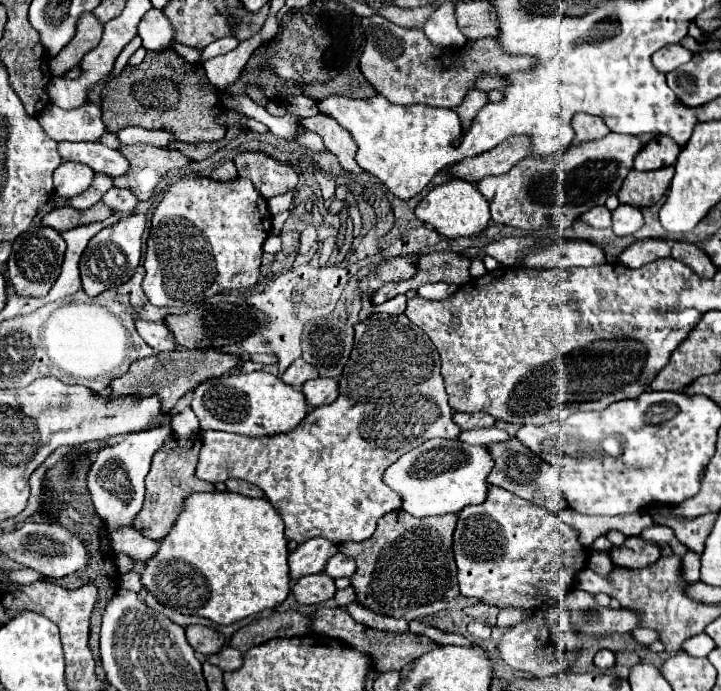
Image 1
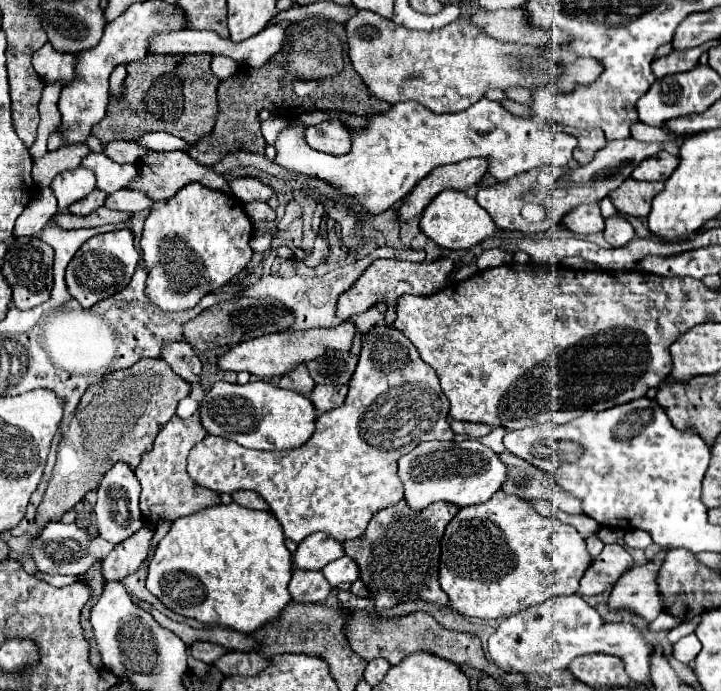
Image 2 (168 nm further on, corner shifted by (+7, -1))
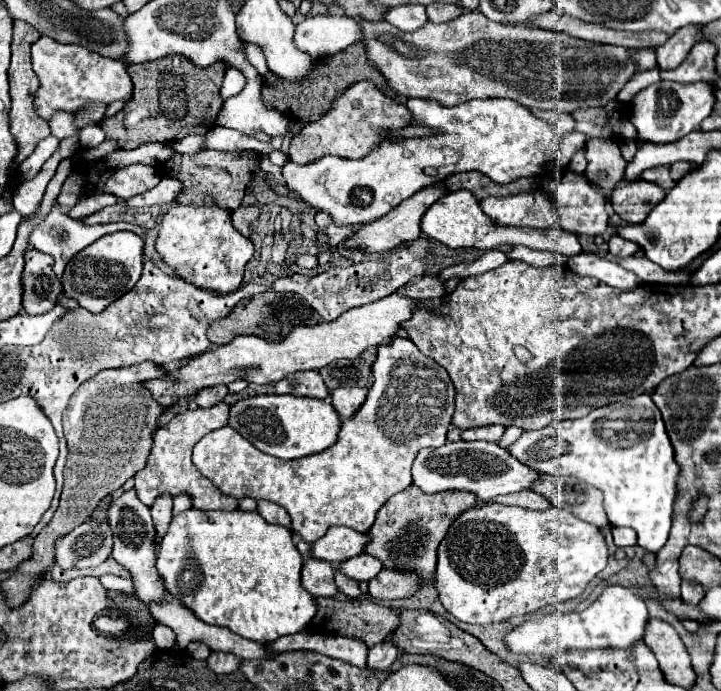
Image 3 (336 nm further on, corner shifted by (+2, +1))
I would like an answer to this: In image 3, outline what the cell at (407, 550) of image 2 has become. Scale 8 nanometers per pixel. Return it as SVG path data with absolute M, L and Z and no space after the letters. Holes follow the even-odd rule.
M410 485L406 491L396 493L386 505L378 511L378 517L370 531L368 545L364 553L382 561L384 569L398 569L398 571L414 571L422 577L422 583L434 581L436 571L436 551L440 541L444 539L452 521L470 505L476 505L476 495L466 491L444 491L426 495L416 485Z

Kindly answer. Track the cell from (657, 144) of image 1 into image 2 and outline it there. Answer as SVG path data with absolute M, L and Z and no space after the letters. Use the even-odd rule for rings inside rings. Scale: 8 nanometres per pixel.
M663 151L661 155L653 157L653 159L645 159L645 163L641 163L631 177L637 181L665 181L669 179L669 175L677 169L679 159L667 151Z

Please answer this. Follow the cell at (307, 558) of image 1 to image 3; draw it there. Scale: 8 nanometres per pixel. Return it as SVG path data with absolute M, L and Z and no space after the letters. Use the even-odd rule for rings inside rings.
M330 527L324 537L312 543L310 557L328 563L342 563L354 555L360 555L368 537L350 527Z

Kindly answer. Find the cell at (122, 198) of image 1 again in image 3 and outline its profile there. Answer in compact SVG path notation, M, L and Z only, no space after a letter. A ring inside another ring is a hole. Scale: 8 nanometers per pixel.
M164 177L154 189L138 195L138 197L130 197L124 201L126 207L152 207L152 205L164 205L164 203L172 203L174 197L180 193L182 183L176 179L168 179Z

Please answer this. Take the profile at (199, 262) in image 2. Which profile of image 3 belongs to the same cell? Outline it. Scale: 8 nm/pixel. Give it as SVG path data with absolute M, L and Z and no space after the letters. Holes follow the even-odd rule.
M172 205L162 217L158 225L158 237L156 237L156 251L160 253L162 261L170 265L178 277L184 281L200 287L210 289L218 293L232 293L240 287L244 279L244 267L254 255L254 245L248 237L244 237L234 225L232 225L232 213L228 209L222 209L220 205Z

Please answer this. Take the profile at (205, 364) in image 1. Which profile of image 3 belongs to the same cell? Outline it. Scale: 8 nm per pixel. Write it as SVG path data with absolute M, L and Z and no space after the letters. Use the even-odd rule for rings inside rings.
M144 361L132 367L106 369L90 377L72 395L68 409L64 411L64 437L68 441L68 459L64 467L64 489L60 505L52 521L36 535L34 553L30 561L22 561L18 573L12 579L2 581L10 605L22 605L30 593L30 587L40 581L40 575L54 561L54 539L70 533L84 523L98 507L100 499L120 489L140 469L144 469L150 455L158 419L166 407L158 405L150 391L144 387L146 379L164 377L166 371L154 361Z

